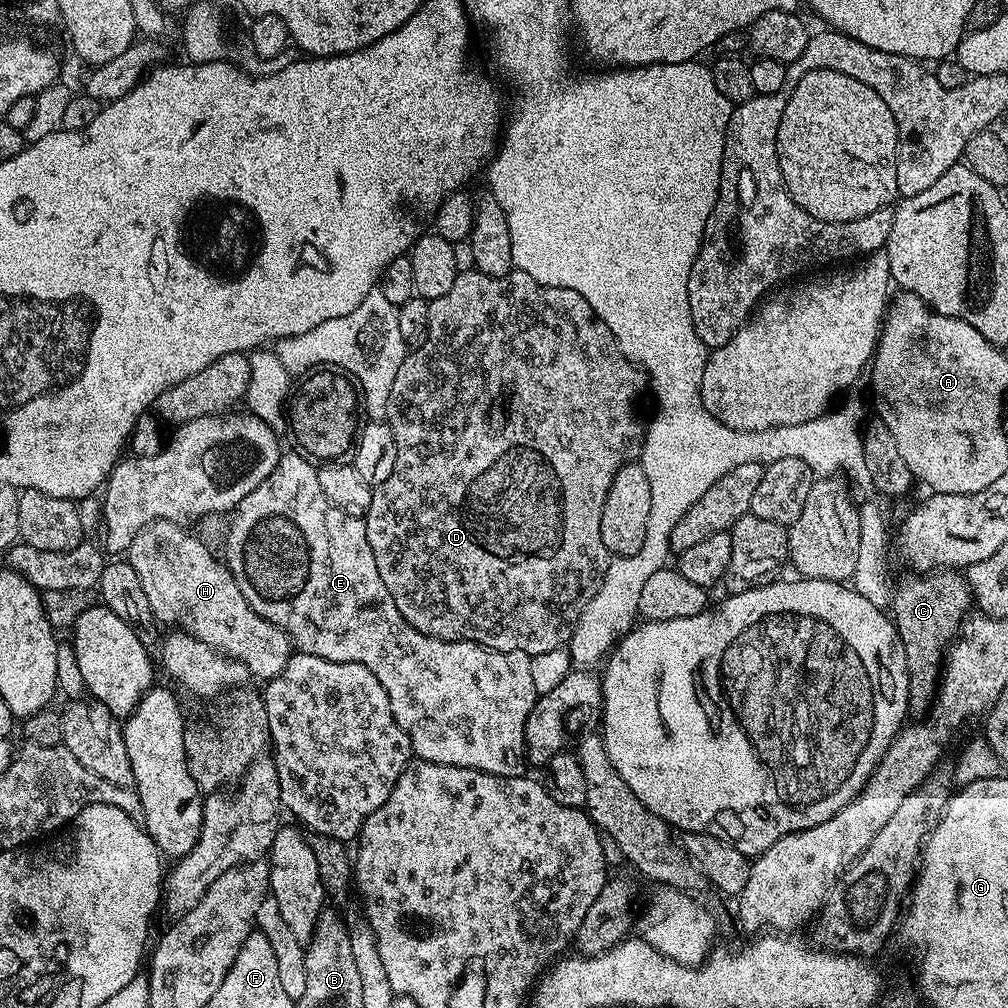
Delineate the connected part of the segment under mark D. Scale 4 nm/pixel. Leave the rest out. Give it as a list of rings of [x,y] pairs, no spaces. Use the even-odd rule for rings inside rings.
[[[475,270],[457,271],[454,278],[454,286],[450,286],[447,294],[442,294],[442,298],[434,298],[428,301],[430,318],[428,319],[428,333],[426,338],[417,348],[411,349],[405,355],[401,368],[398,370],[398,378],[394,378],[394,390],[390,390],[388,407],[386,409],[386,422],[392,427],[392,437],[396,443],[396,461],[394,470],[386,482],[375,485],[370,498],[368,511],[364,513],[362,519],[366,526],[366,538],[370,542],[370,550],[374,550],[374,562],[378,566],[378,574],[382,574],[382,582],[386,582],[386,590],[396,599],[398,610],[414,630],[418,630],[427,636],[433,636],[439,640],[469,640],[475,644],[481,644],[487,648],[493,648],[499,652],[525,652],[527,656],[534,657],[538,654],[546,654],[546,650],[565,647],[575,630],[575,624],[582,617],[582,612],[586,604],[598,593],[599,587],[603,584],[603,576],[608,568],[610,553],[602,542],[602,510],[606,502],[606,494],[610,490],[610,482],[614,482],[614,474],[624,464],[631,464],[639,457],[644,449],[644,434],[646,431],[646,412],[644,416],[644,395],[650,392],[650,377],[644,369],[638,367],[633,360],[626,358],[606,322],[594,314],[590,302],[578,294],[578,290],[569,288],[559,288],[558,286],[546,286],[542,282],[534,282],[530,274],[525,272],[510,271],[505,276],[491,276],[482,274]]]

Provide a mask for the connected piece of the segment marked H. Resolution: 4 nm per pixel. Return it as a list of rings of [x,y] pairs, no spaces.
[[[156,520],[153,523],[146,525],[142,530],[135,535],[131,545],[126,553],[126,559],[128,564],[132,565],[134,572],[138,576],[139,582],[142,583],[142,590],[146,593],[146,600],[150,604],[151,612],[153,617],[160,623],[166,622],[168,626],[180,627],[183,631],[187,632],[188,635],[198,638],[200,642],[204,642],[217,652],[223,653],[225,656],[233,657],[235,660],[240,660],[244,665],[247,666],[249,673],[256,679],[262,678],[261,681],[267,682],[272,678],[276,677],[286,666],[286,662],[289,661],[291,655],[294,652],[294,646],[287,635],[280,628],[276,628],[272,623],[266,622],[258,613],[249,606],[246,602],[246,598],[242,597],[242,592],[238,590],[237,583],[234,582],[232,572],[229,571],[227,565],[222,563],[218,558],[214,558],[213,554],[208,550],[207,546],[198,538],[192,536],[186,532],[177,521],[175,520]]]

